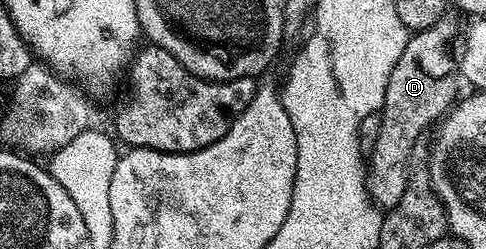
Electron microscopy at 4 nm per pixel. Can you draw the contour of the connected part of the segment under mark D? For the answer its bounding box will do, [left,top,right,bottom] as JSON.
[365,20,458,211]

